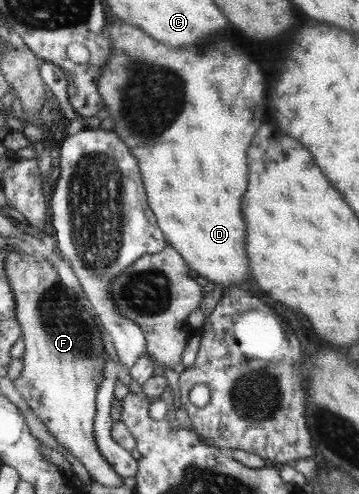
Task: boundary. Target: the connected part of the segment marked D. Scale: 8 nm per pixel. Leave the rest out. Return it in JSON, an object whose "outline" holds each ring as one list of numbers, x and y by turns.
{"outline":[[119,18,113,20,111,24,111,46,112,54,110,60,101,68,101,76,97,80,101,98,104,99,105,107,109,111,109,117,114,122,112,129,124,139,129,150,136,155,137,162,141,158,140,173,143,175,143,182,145,190,149,190,148,202,153,202,153,212,157,214,156,221,161,222,161,231,163,231,164,238,167,240,168,245,175,248,183,256,185,262,193,267,193,270,207,278,209,282,214,285,223,287,223,290,230,287,241,286,243,282,249,280,249,264,250,258,247,256,245,250,245,222,243,222,243,214,241,214,241,198,247,190,247,148,251,148,249,144,253,142,259,126,263,124,263,120,267,118,267,102,265,102,265,78,259,72,257,64,251,62,241,50,237,50,229,40,217,40,215,44,209,46,207,52,197,54,199,50,195,48,187,48,183,46,177,50,171,50,162,42,157,42,148,32,141,30,140,27,131,26,129,23,121,21]]}

